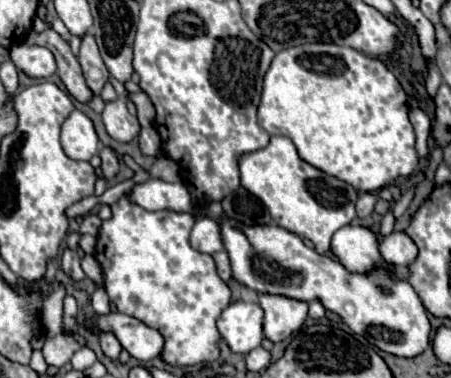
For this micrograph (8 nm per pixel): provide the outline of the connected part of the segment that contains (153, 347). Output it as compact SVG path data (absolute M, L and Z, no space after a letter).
M109 312L109 314L93 314L93 318L83 322L85 330L99 334L113 334L121 342L121 346L137 360L145 362L151 358L157 358L163 348L163 338L157 330L141 324L137 318L121 314L121 312Z

